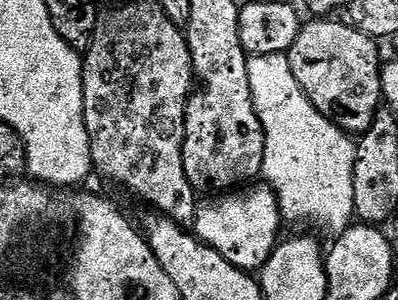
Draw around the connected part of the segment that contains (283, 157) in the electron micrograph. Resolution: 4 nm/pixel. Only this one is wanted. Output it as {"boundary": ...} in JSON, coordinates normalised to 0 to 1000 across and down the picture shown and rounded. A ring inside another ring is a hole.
{"boundary":[[[726,180],[626,187],[623,270],[641,370],[668,447],[656,580],[698,647],[698,700],[711,733],[721,747],[791,743],[837,777],[867,770],[892,727],[884,670],[892,467],[774,337],[734,243]]]}

